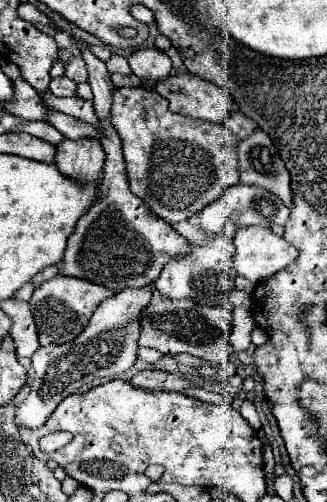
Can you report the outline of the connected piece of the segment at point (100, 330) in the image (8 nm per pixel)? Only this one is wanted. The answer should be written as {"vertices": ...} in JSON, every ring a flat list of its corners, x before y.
{"vertices":[[154,284,120,290,112,298,102,300,98,304,86,330,70,344,38,348,32,356,32,366,36,370,36,378,32,380,32,392,20,404,16,412,16,424,38,428,46,422,46,416,54,412,60,400,74,394,84,384,90,384,94,380,110,380,128,372,136,362,138,336,140,336,138,314,150,304,152,290,154,290]]}

